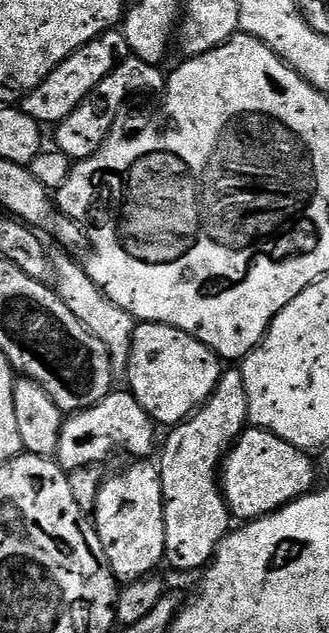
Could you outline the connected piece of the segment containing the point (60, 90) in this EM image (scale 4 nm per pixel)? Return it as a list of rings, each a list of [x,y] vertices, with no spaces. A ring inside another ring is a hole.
[[[111,29],[106,34],[93,39],[91,43],[76,49],[76,53],[72,53],[64,62],[58,64],[58,67],[35,91],[21,100],[21,111],[40,125],[47,125],[46,123],[56,125],[64,121],[64,117],[68,117],[68,113],[72,113],[72,109],[76,109],[80,101],[84,101],[84,97],[88,97],[88,93],[92,93],[92,89],[96,89],[96,85],[100,85],[100,81],[104,81],[104,77],[108,77],[118,66],[120,62],[118,50],[123,50],[123,47],[124,40],[121,34]]]

